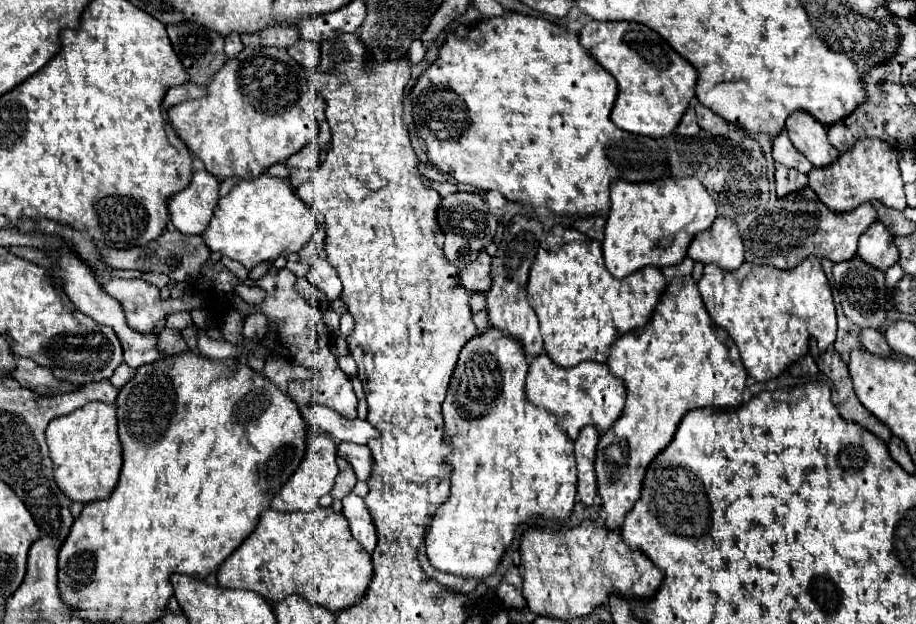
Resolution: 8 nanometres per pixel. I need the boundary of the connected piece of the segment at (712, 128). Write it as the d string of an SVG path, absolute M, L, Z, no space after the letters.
M695 104L695 112L697 112L697 124L699 124L705 132L709 132L709 134L713 134L713 136L723 136L723 134L727 134L729 124L727 124L723 118L719 118L715 112L711 112L709 108L705 108L705 106L701 106L701 104Z

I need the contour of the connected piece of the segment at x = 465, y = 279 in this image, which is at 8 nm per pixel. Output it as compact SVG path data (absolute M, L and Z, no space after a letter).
M481 250L477 260L459 272L459 284L471 294L487 292L491 286L489 272L491 272L491 256L485 250Z

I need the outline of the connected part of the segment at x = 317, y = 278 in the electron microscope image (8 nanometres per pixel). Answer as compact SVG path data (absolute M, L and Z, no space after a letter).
M317 258L313 262L313 266L311 266L306 278L311 284L321 288L327 294L329 301L339 298L342 283L337 276L335 268L325 258Z

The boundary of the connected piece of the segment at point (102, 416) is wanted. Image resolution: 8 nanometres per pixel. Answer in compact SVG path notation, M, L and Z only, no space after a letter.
M91 402L83 408L59 416L47 426L49 456L53 460L53 476L61 492L81 504L109 498L117 486L121 472L121 442L117 438L117 416L113 404Z

